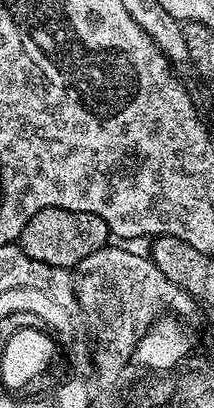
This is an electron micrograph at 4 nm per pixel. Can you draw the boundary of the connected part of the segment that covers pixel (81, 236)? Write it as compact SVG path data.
M49 207L37 211L37 215L33 215L29 223L25 223L25 231L21 231L17 244L25 251L25 255L29 255L29 259L37 259L37 263L49 263L53 267L71 271L81 263L81 259L86 259L89 255L93 255L93 251L103 249L109 244L109 230L105 219L101 219L101 215Z

